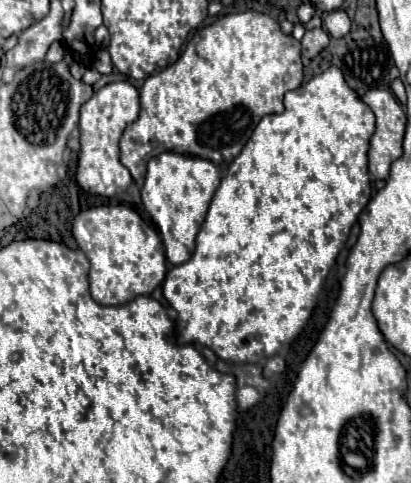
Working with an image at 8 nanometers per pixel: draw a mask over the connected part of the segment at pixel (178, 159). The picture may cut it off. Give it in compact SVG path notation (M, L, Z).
M164 151L148 161L146 181L140 191L142 205L158 229L166 247L166 257L172 265L180 265L190 259L190 251L194 251L194 239L206 219L206 211L214 191L218 189L218 183L220 173L208 159Z

